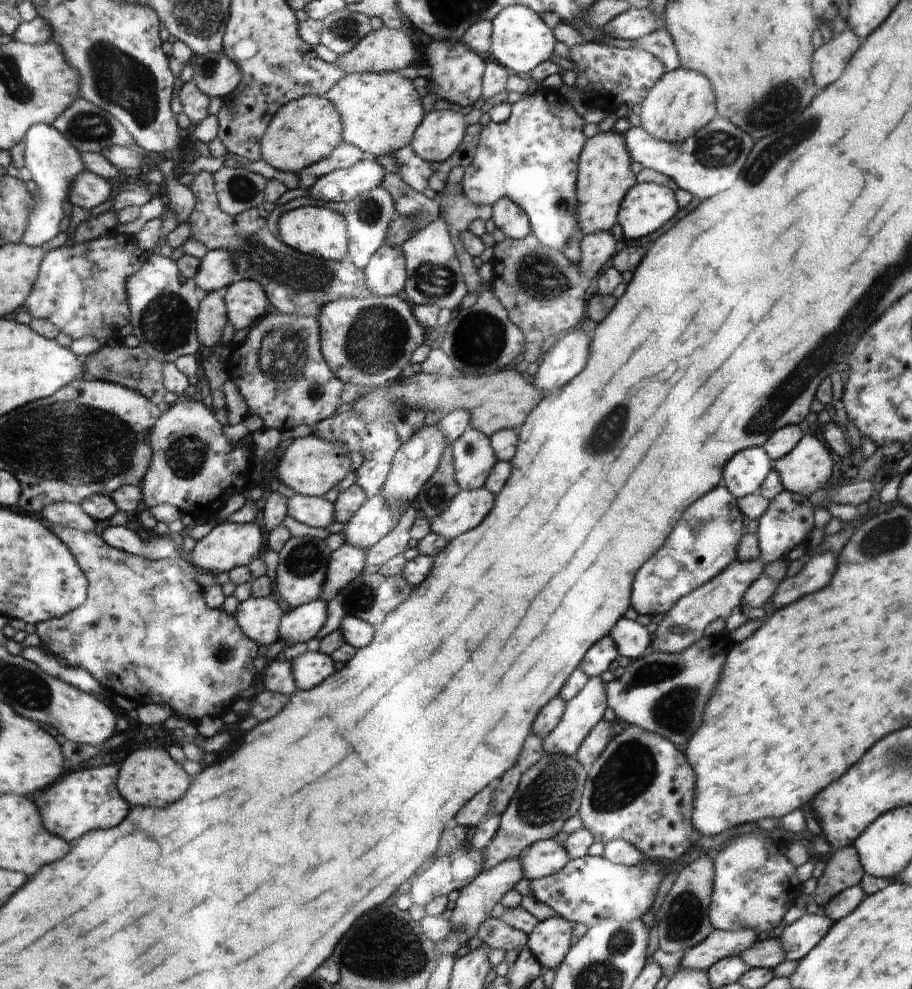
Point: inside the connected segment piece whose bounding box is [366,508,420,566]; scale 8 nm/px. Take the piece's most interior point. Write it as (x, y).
(395, 543)

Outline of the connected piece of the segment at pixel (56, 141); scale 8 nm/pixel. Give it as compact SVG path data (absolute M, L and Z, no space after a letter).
M46 123L36 124L26 138L27 168L40 192L36 208L30 216L30 225L25 235L25 242L30 246L44 246L60 234L62 219L66 216L66 204L70 202L70 192L74 182L86 172L86 162L80 150L58 128Z

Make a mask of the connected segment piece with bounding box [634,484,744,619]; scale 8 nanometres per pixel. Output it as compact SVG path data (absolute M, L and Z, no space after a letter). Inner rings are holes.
M722 484L702 496L702 500L686 512L686 520L682 520L678 532L670 536L670 544L662 544L662 552L638 572L638 580L634 580L634 610L638 615L655 619L663 617L684 596L718 576L732 560L737 559L738 542L744 534L742 526L744 522L736 497Z

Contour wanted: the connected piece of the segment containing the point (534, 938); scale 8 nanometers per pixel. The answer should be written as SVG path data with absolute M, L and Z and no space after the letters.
M559 915L539 921L530 932L527 950L541 962L547 970L556 969L570 951L572 923Z

